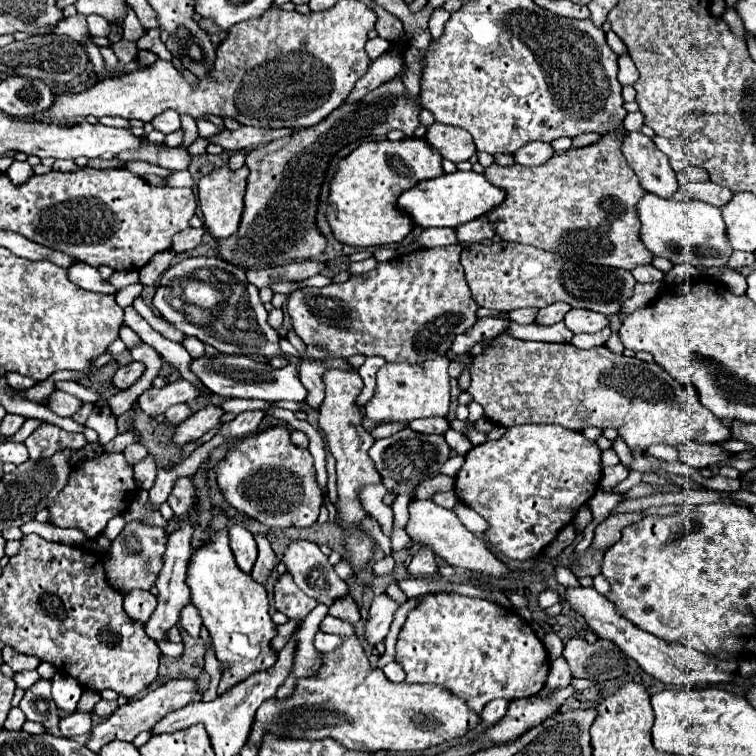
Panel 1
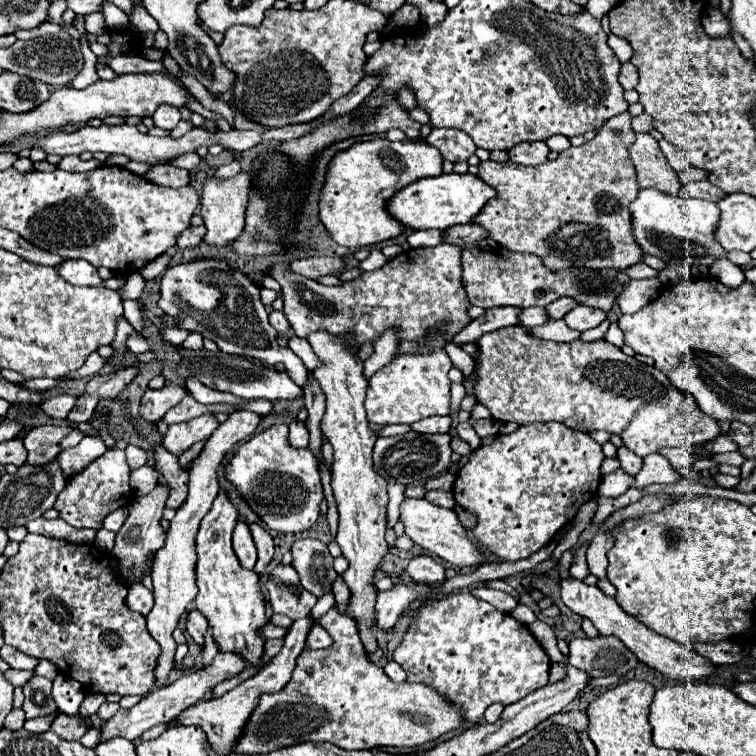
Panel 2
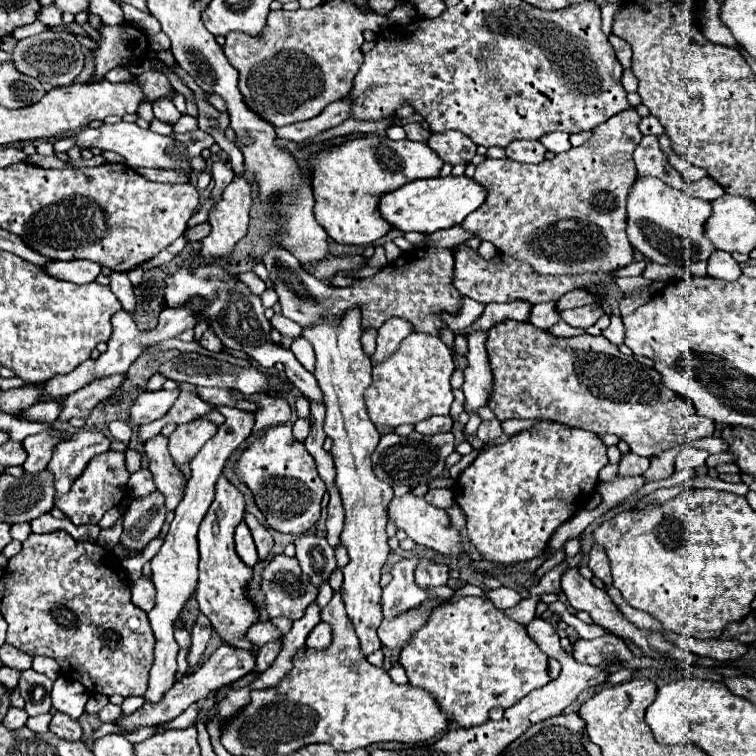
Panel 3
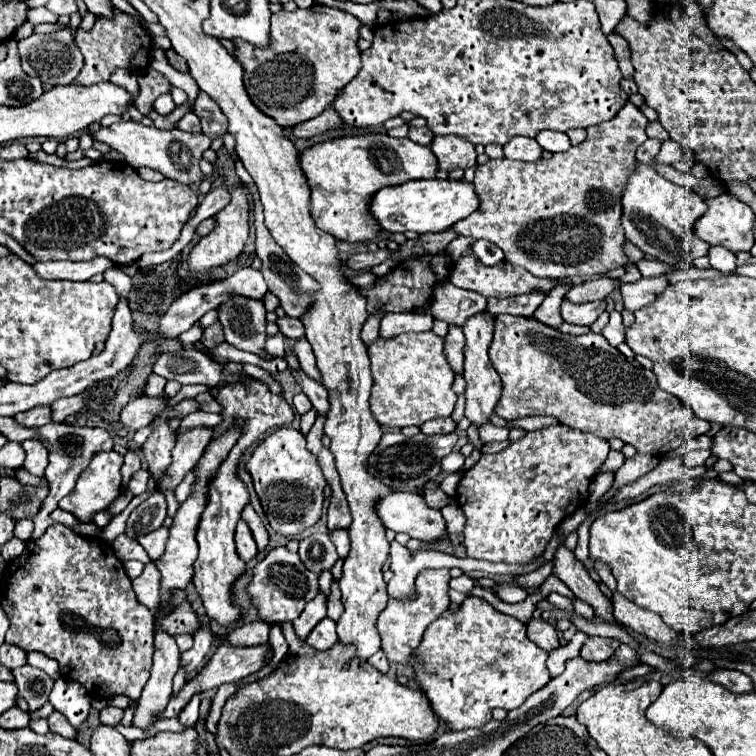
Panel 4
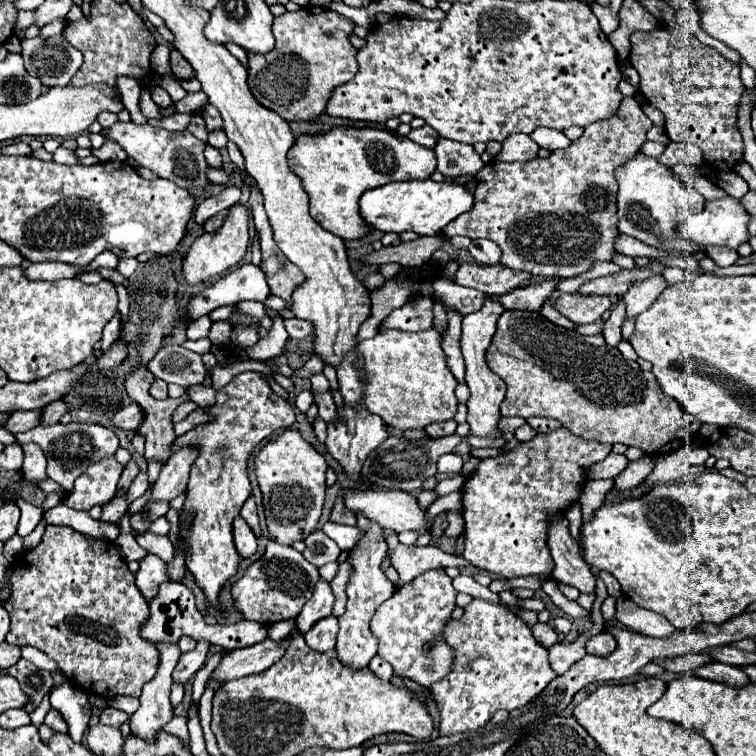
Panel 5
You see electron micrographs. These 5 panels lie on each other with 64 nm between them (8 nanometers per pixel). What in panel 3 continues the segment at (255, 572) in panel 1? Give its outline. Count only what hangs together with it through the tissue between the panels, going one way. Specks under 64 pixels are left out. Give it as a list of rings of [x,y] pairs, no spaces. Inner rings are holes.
[[[246,512],[244,522],[246,522],[248,528],[252,530],[252,536],[254,536],[254,542],[256,542],[256,548],[258,548],[258,556],[260,556],[260,560],[264,560],[264,558],[268,556],[272,544],[274,544],[274,540],[272,540],[268,528],[262,526],[262,524],[256,520],[256,516],[252,516],[250,512]]]

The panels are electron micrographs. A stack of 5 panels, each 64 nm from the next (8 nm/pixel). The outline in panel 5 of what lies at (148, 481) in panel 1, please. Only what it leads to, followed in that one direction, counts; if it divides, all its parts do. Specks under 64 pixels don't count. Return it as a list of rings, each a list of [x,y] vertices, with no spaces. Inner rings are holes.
[[[140,472],[140,474],[134,478],[134,482],[130,484],[130,490],[128,490],[128,494],[126,494],[128,504],[132,504],[136,498],[140,498],[146,490],[148,490],[148,476],[146,476],[146,472]]]

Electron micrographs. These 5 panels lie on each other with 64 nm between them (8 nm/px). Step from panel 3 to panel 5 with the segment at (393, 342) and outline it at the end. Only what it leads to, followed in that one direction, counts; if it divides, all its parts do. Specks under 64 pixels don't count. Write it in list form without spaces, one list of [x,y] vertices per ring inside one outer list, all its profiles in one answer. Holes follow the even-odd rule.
[[[418,294],[410,298],[402,308],[396,308],[382,322],[382,330],[396,328],[406,332],[420,332],[432,328],[432,300],[428,296]]]

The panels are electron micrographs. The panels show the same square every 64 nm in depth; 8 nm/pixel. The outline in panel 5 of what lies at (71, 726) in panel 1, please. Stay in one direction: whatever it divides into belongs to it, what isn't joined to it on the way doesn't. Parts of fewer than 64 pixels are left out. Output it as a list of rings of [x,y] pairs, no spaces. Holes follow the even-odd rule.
[[[54,708],[48,710],[48,714],[46,714],[46,718],[44,718],[44,724],[50,726],[54,732],[62,732],[62,734],[66,734],[66,724],[64,724],[62,716],[60,716]]]

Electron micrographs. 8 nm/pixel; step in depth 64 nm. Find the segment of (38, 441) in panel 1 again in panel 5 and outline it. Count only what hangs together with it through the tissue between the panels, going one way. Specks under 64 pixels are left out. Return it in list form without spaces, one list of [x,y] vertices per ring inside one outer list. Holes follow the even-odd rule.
[[[26,444],[24,448],[24,466],[22,466],[22,478],[26,484],[36,486],[40,480],[46,480],[46,456],[36,444]]]

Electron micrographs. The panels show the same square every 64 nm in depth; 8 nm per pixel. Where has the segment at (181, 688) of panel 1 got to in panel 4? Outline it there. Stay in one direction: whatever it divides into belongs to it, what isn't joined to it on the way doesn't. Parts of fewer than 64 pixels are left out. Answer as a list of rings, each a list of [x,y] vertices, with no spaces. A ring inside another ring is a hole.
[[[266,644],[266,646],[248,646],[248,648],[234,648],[234,646],[218,646],[216,654],[210,658],[210,662],[190,680],[186,682],[186,686],[170,698],[166,710],[164,710],[164,718],[172,718],[172,716],[178,716],[180,710],[190,702],[190,698],[196,694],[196,692],[206,692],[210,688],[218,688],[220,684],[226,684],[226,682],[238,682],[250,674],[256,674],[258,670],[262,670],[266,666],[266,654],[272,652],[272,646]]]

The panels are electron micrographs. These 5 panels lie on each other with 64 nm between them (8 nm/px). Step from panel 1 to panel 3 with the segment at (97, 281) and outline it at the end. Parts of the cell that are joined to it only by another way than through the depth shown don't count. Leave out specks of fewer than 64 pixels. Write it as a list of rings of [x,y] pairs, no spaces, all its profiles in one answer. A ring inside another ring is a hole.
[[[72,260],[72,262],[50,262],[48,266],[42,266],[42,270],[58,280],[86,284],[92,282],[100,272],[102,264],[92,264],[92,260]]]

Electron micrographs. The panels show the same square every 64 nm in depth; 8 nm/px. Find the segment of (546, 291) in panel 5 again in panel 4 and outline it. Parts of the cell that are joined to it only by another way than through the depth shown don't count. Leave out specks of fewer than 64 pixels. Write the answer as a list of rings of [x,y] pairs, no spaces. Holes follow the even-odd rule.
[[[532,292],[532,296],[510,296],[508,300],[488,300],[488,312],[498,314],[514,314],[514,316],[532,316],[536,308],[544,300],[544,292]]]

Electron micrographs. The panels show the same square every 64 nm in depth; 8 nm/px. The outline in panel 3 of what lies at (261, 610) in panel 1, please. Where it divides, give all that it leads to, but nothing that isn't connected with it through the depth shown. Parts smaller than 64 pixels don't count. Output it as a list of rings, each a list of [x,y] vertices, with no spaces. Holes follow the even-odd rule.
[[[222,474],[216,482],[214,502],[210,504],[198,530],[200,578],[196,586],[196,598],[202,614],[208,616],[208,620],[218,630],[224,642],[244,650],[258,650],[254,644],[246,640],[248,626],[258,620],[254,604],[246,598],[246,584],[252,578],[252,570],[240,560],[240,556],[234,550],[234,530],[242,522],[244,512],[246,512],[244,494]]]

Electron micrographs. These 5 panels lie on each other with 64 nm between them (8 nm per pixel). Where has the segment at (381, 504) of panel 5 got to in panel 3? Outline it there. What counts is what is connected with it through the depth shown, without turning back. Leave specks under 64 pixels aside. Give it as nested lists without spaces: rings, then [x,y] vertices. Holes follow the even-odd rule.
[[[408,492],[408,494],[400,496],[400,498],[394,498],[390,502],[390,506],[388,506],[388,518],[396,524],[398,530],[404,530],[408,534],[408,538],[412,538],[416,544],[428,546],[428,548],[432,548],[432,550],[436,550],[436,552],[440,552],[444,556],[460,556],[460,554],[464,554],[462,548],[460,548],[460,536],[450,526],[446,510],[434,508],[424,498],[414,496],[412,492]]]

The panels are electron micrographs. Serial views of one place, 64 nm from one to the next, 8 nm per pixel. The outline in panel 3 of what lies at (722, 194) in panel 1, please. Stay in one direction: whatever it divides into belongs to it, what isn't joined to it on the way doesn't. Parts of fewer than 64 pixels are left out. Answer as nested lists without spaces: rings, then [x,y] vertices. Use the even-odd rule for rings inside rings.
[[[706,176],[704,180],[698,180],[696,184],[688,184],[688,186],[684,188],[684,192],[690,194],[690,196],[704,198],[704,200],[714,200],[714,198],[720,198],[720,196],[724,194],[724,190],[720,188],[720,184],[716,184],[714,180],[710,180],[710,176]],[[694,186],[698,186],[698,190],[696,190]],[[690,188],[692,188],[692,190],[690,190]]]

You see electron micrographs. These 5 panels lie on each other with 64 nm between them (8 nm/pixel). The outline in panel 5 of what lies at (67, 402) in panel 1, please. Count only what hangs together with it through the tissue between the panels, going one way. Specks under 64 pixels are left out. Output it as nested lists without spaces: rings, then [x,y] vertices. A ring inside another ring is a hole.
[[[28,410],[28,412],[16,412],[10,416],[10,420],[4,424],[4,428],[10,434],[20,434],[20,432],[28,432],[30,428],[38,426],[40,420],[40,412],[38,410]]]

